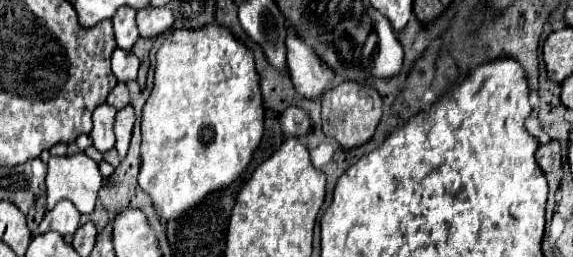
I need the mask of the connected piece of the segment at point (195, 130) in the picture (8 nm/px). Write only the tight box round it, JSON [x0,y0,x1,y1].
[138,27,264,221]

